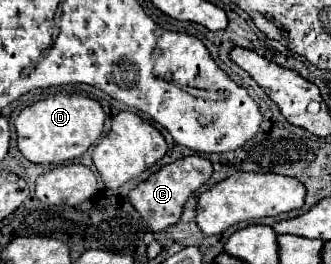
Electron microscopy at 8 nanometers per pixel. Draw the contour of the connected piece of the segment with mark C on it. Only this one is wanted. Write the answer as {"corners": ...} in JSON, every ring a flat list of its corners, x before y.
{"corners":[[189,156,189,158,177,160,173,164,167,164,159,172,151,174,135,190,129,192,129,200,137,208,141,218,149,224,149,228,153,232,159,232,159,230,165,230,167,226,175,224,181,218,181,212,183,212,183,206,185,206,187,198,193,192,197,192,211,178,211,174,213,174,213,166,207,158]]}

